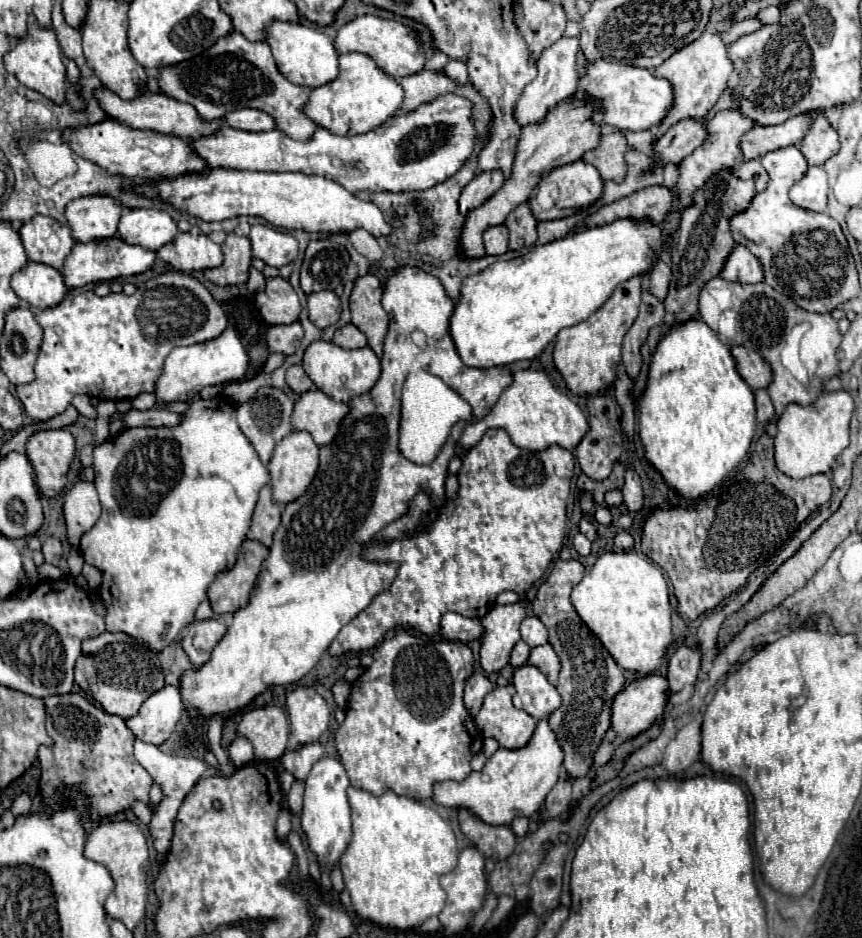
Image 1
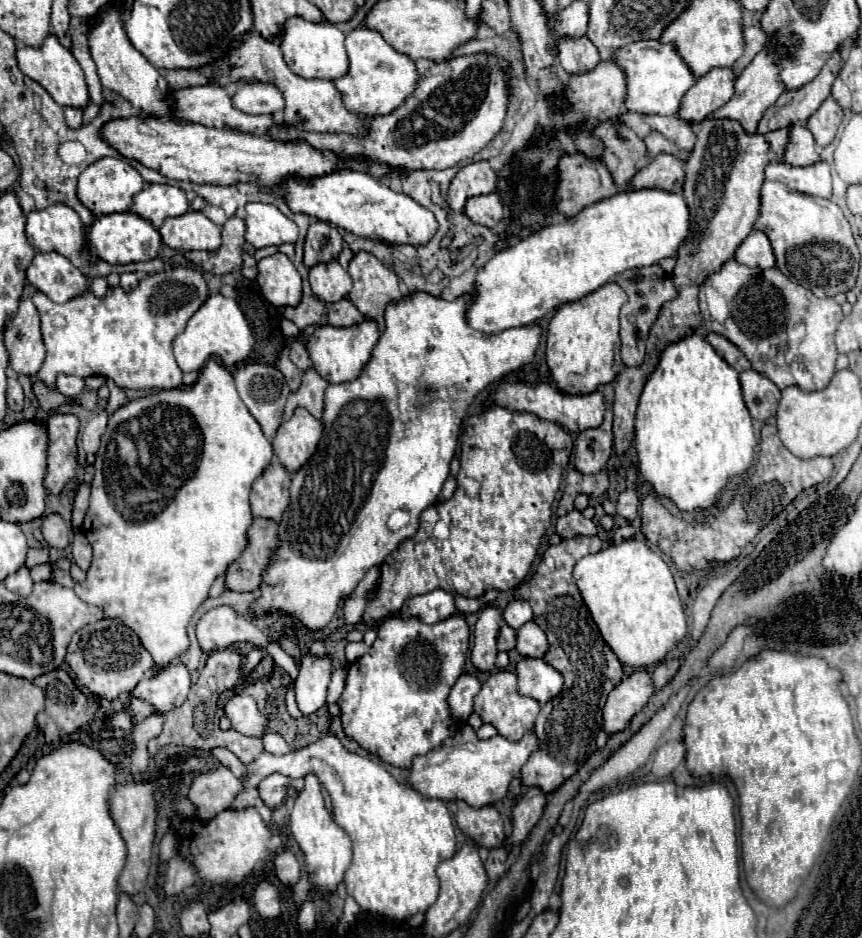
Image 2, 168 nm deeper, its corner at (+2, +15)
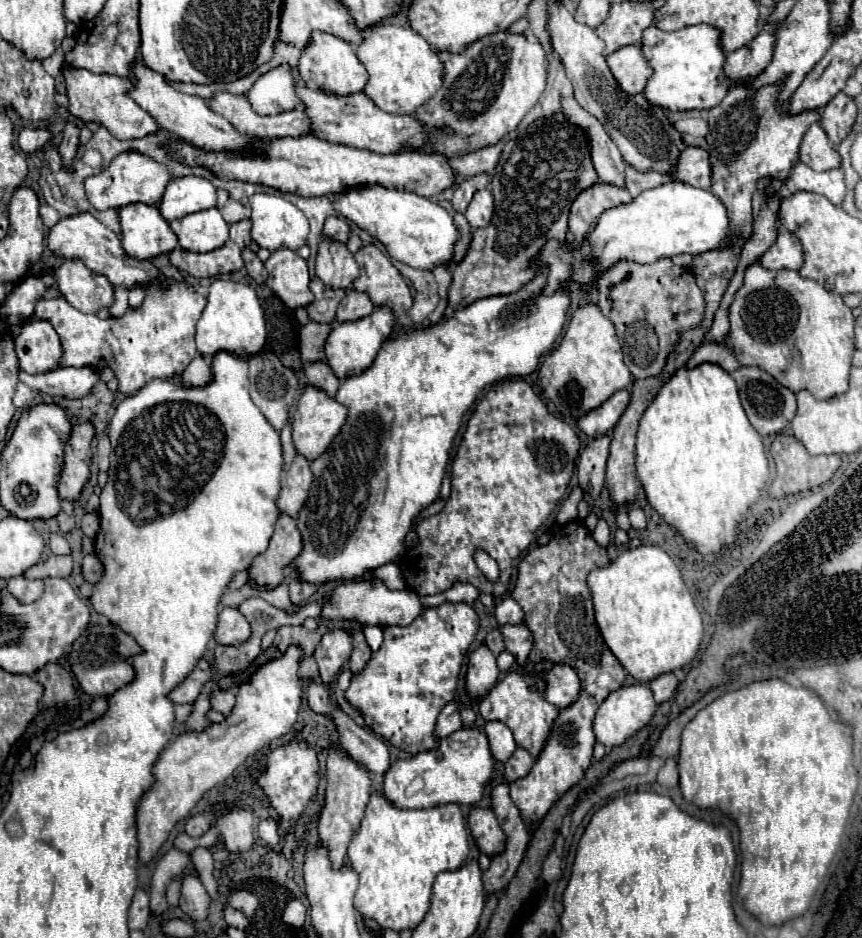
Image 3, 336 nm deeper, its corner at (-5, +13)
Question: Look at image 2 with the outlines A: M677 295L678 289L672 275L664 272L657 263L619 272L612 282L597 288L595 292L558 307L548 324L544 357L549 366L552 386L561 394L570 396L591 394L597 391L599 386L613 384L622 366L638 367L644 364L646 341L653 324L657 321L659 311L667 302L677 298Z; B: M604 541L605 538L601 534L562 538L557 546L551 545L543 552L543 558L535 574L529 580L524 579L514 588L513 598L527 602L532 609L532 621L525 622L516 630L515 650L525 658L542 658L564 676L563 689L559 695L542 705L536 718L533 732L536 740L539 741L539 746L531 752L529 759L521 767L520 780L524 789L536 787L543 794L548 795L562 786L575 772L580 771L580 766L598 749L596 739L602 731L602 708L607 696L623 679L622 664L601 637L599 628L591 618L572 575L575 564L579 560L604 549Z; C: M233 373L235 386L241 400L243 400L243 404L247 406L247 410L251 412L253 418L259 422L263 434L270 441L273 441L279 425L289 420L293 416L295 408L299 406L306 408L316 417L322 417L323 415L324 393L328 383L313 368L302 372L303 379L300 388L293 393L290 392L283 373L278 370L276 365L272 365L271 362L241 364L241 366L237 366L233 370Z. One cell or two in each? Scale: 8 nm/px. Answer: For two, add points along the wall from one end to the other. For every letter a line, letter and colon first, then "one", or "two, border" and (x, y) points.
A: two, border (612, 282), (614, 281), (627, 297), (619, 310), (619, 359), (623, 365)
B: two, border (531, 621), (546, 636), (547, 649), (542, 658)
C: two, border (290, 392), (284, 403), (281, 414), (282, 421)

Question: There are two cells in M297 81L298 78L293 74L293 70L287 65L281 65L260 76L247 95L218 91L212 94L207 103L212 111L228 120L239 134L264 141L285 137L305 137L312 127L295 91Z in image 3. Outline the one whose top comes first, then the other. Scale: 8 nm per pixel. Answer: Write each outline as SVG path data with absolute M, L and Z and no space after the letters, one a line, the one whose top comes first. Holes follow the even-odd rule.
M287 65L266 72L247 92L251 107L260 115L276 115L295 110L301 103L295 91L298 78Z
M225 91L214 92L207 103L212 111L228 120L239 134L259 140L270 141L275 138L305 137L305 134L310 133L312 128L305 109L301 104L297 105L295 110L281 112L281 114L260 115L251 107L246 95L237 95Z

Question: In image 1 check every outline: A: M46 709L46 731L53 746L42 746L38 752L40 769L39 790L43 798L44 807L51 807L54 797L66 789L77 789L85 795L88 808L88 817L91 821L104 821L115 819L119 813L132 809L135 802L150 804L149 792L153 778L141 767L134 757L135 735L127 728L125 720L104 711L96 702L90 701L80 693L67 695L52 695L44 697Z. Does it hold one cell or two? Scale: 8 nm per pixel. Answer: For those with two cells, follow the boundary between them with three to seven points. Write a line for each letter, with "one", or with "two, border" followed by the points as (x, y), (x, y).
A: one

